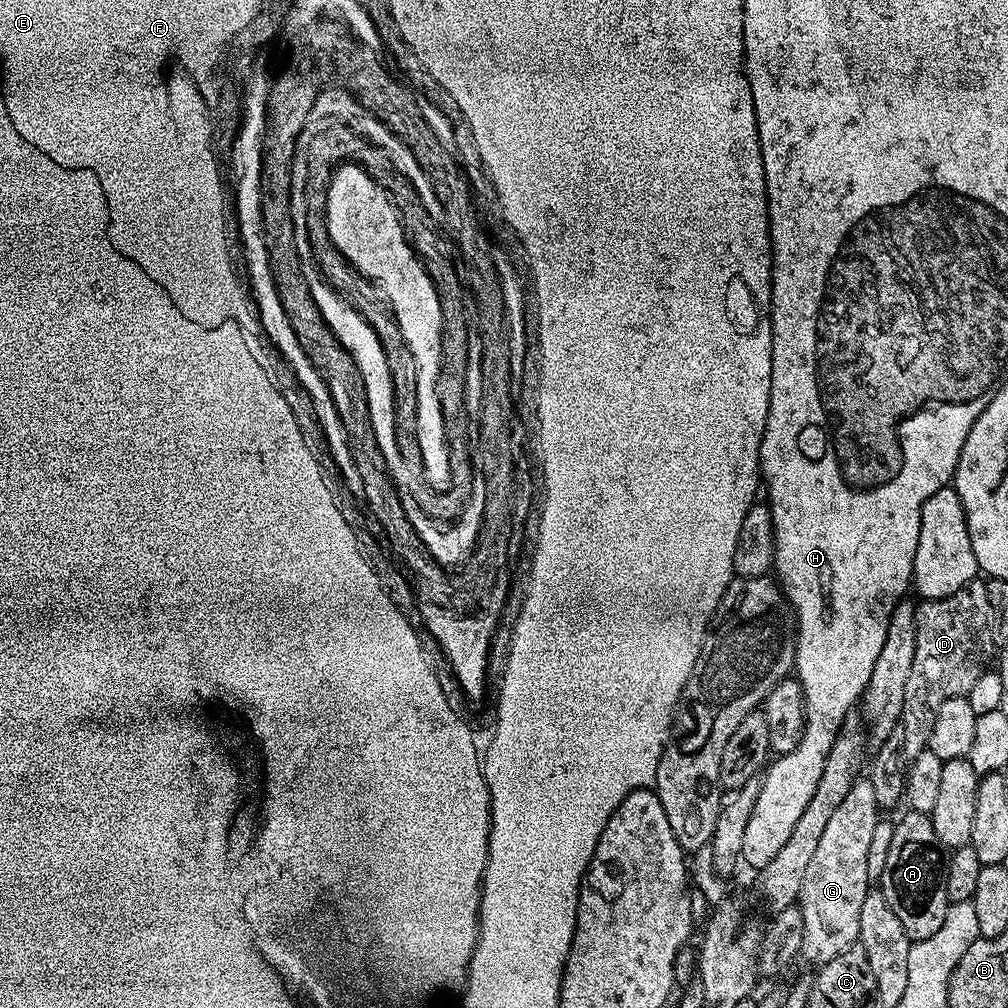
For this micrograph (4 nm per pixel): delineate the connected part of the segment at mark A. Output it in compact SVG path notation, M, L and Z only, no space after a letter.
M911 810L905 813L900 821L895 821L889 853L879 869L878 887L886 902L890 902L890 910L898 914L908 939L915 942L930 938L930 934L935 934L946 919L949 906L946 870L950 852L942 846L942 842L938 842L938 834L934 834L934 822L929 813Z

